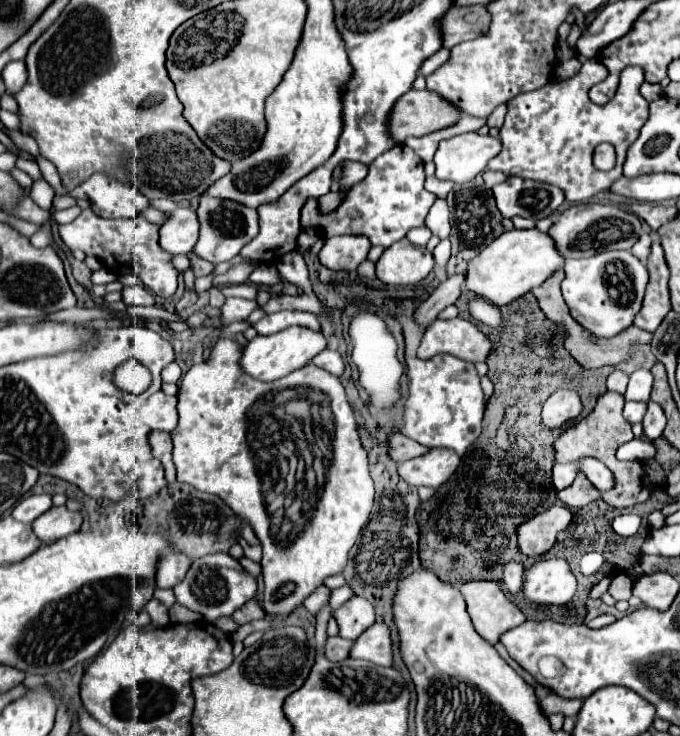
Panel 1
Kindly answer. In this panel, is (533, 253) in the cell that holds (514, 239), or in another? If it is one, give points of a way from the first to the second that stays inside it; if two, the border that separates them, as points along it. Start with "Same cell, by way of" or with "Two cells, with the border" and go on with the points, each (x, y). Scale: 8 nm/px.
Same cell, by way of (524, 244)

